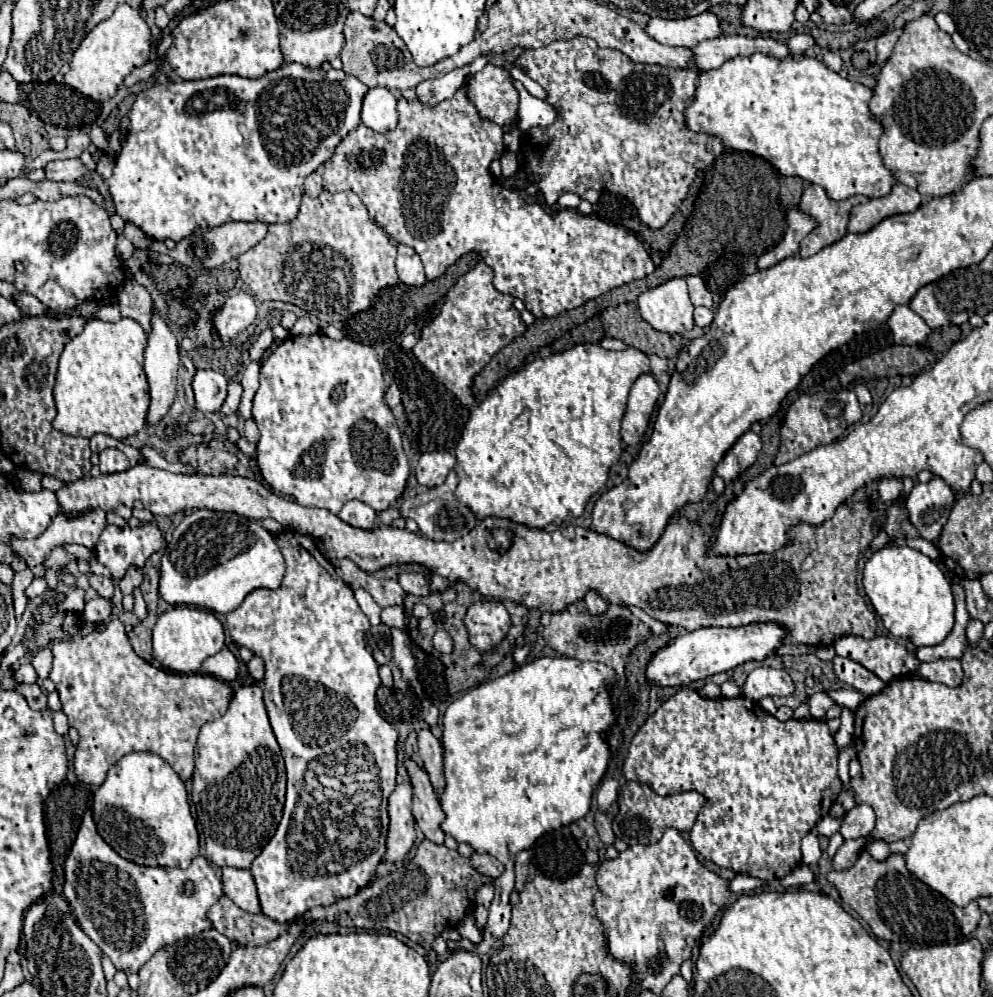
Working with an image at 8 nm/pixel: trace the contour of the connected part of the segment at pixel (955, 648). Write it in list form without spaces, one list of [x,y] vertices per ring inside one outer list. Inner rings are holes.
[[[958,578],[954,582],[954,586],[952,586],[952,592],[954,592],[954,598],[956,598],[956,624],[954,624],[950,636],[942,644],[930,646],[930,648],[916,648],[914,654],[916,654],[916,658],[920,662],[930,662],[930,660],[938,660],[938,658],[960,658],[964,648],[968,646],[964,630],[966,630],[966,624],[968,624],[970,616],[966,612],[964,590],[962,590]]]

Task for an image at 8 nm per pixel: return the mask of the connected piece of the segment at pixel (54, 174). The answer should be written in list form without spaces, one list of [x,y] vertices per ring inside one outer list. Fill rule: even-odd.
[[[78,158],[50,162],[44,170],[46,170],[46,178],[54,182],[74,182],[74,180],[80,180],[88,172],[88,168]]]

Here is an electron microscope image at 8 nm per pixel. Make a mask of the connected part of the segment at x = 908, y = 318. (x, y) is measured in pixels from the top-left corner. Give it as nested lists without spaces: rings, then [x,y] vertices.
[[[896,306],[888,318],[888,328],[892,330],[896,344],[922,344],[930,334],[928,324],[910,310],[910,306]]]

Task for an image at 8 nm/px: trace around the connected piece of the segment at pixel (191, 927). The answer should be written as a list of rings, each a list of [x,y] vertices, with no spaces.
[[[86,810],[82,818],[64,868],[64,896],[82,930],[100,946],[114,966],[126,974],[136,974],[162,946],[208,930],[212,924],[206,912],[224,894],[222,882],[204,856],[194,858],[186,870],[164,866],[150,868],[120,858],[120,854],[100,838],[92,810]]]

